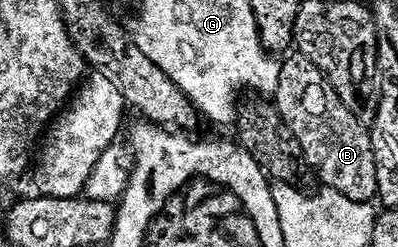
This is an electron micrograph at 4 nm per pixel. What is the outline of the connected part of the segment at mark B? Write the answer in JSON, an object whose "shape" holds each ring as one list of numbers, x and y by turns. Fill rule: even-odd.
{"shape":[[299,54,285,55,280,65,274,103,286,126,293,131,302,146,309,169,325,188,333,188,346,198,371,201,376,191,376,152,372,149,369,129,338,98,330,82,310,62]]}

